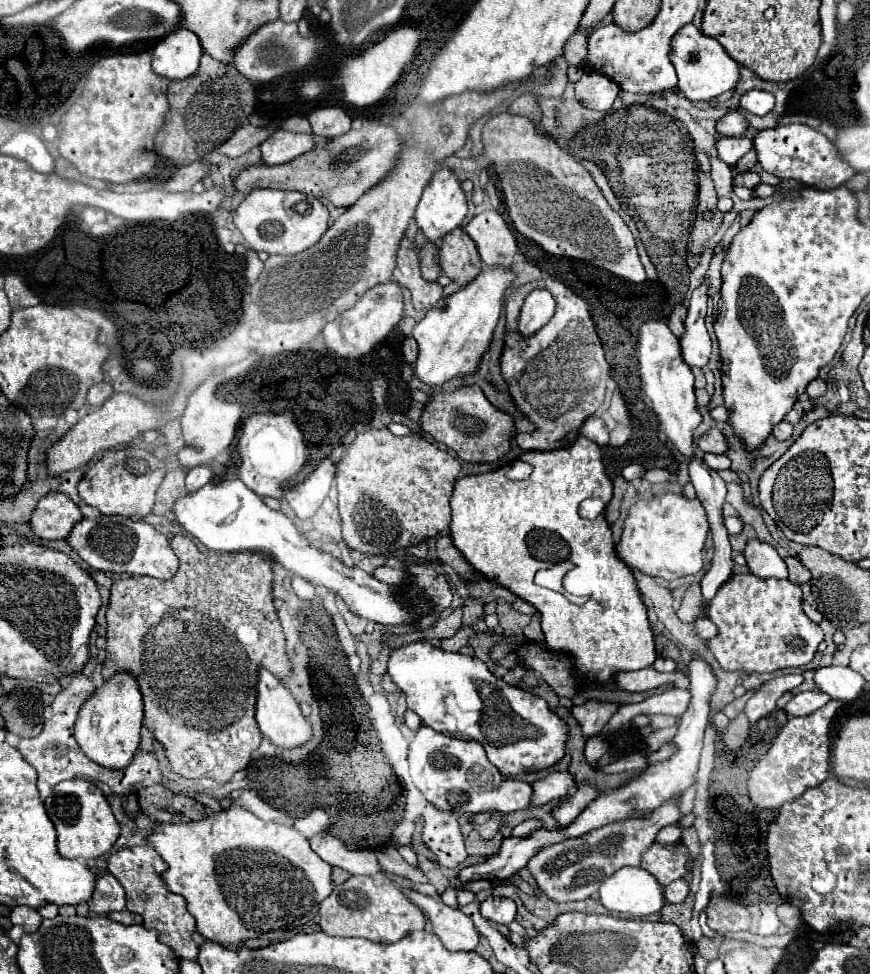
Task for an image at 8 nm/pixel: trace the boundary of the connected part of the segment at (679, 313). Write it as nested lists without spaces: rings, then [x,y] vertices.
[[[680,302],[680,304],[674,306],[674,310],[672,310],[670,318],[668,318],[668,326],[670,326],[672,334],[678,336],[678,338],[682,334],[682,330],[684,330],[684,318],[686,318],[686,304]]]

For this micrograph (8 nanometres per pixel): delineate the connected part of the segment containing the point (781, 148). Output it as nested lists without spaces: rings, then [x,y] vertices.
[[[786,124],[760,130],[754,136],[754,148],[758,152],[758,162],[766,172],[774,174],[776,178],[794,178],[810,188],[838,188],[854,176],[854,170],[850,170],[850,166],[838,158],[832,142],[818,130],[804,124]]]

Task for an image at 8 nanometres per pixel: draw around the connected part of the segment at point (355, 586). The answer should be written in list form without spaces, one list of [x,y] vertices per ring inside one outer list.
[[[238,478],[210,482],[192,494],[180,496],[172,506],[172,512],[176,524],[184,528],[190,536],[198,538],[206,548],[214,552],[266,550],[286,570],[310,580],[312,584],[322,584],[334,590],[338,596],[342,596],[342,600],[348,604],[348,608],[354,614],[368,618],[372,622],[384,626],[406,626],[430,614],[428,602],[418,602],[418,606],[404,606],[396,586],[384,584],[358,568],[344,566],[340,560],[332,558],[330,554],[310,548],[290,518],[286,518],[280,510],[270,510],[260,500],[260,496],[256,496]]]

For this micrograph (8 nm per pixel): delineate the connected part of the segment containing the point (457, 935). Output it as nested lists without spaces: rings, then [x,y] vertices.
[[[404,890],[404,892],[428,916],[428,920],[432,922],[434,934],[442,940],[442,944],[448,950],[470,952],[478,946],[480,934],[476,932],[472,920],[466,914],[462,914],[458,908],[450,908],[442,900],[436,900],[432,896],[426,896],[414,890]]]

